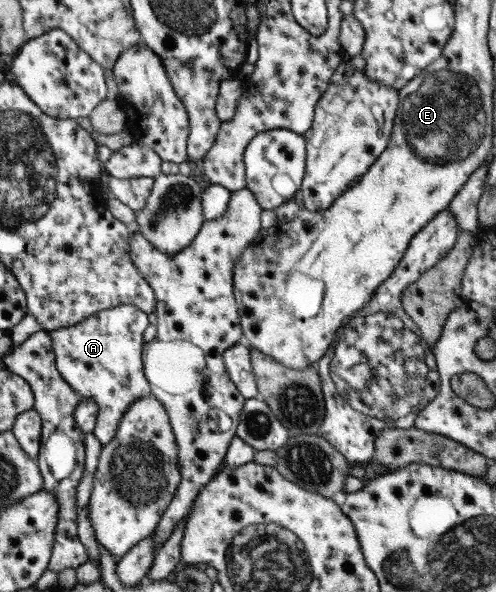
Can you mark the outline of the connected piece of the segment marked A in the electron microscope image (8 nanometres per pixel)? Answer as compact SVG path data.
M121 304L94 312L75 326L47 332L61 378L81 400L90 398L97 406L91 433L101 444L109 443L115 436L119 419L129 404L150 394L141 363L141 335L148 324L147 314L133 305Z

